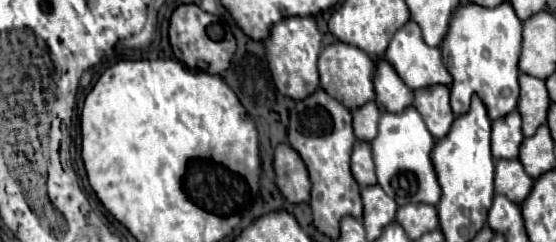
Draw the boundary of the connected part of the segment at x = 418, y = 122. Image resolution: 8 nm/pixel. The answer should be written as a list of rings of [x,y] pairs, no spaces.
[[[408,107],[402,113],[382,113],[378,135],[370,145],[376,163],[378,185],[384,189],[386,195],[392,195],[392,199],[396,199],[398,205],[408,203],[436,205],[440,201],[442,191],[432,163],[432,147],[436,145],[436,141],[430,135],[422,115],[414,107]]]

